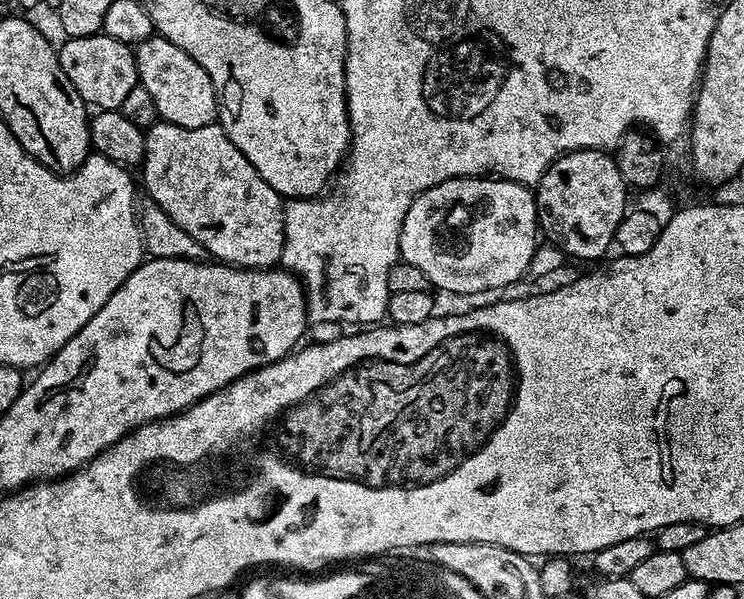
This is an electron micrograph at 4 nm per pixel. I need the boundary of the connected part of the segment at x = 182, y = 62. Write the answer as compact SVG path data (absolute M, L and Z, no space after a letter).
M153 34L135 45L134 51L138 82L146 90L150 90L156 115L163 123L197 128L217 119L216 91L210 82L210 74L206 74L206 70L202 70L202 66L198 66L198 62L194 62L194 58L186 54L186 50L174 46L174 42L170 42L165 36Z

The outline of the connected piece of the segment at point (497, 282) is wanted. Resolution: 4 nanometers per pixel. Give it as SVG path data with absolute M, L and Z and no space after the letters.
M459 176L450 178L444 184L430 186L428 192L420 195L420 199L412 204L410 210L406 210L404 219L404 233L400 236L400 255L403 263L418 266L422 274L426 274L429 285L436 288L453 288L460 296L472 296L475 292L492 292L495 288L508 288L511 284L516 284L523 278L532 267L532 255L535 254L538 247L538 221L536 219L536 202L535 191L527 184L519 184L513 180L501 180L499 178L489 178L486 176Z

